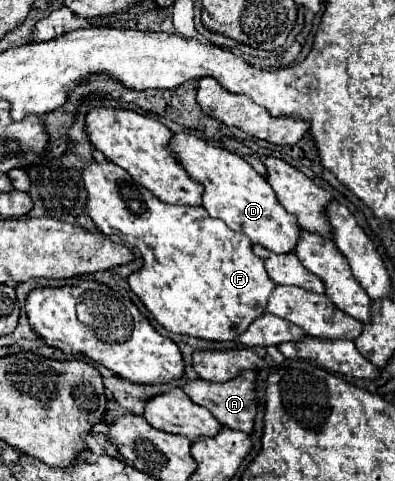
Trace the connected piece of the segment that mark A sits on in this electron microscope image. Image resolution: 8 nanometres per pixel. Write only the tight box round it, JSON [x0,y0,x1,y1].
[181,371,255,433]

